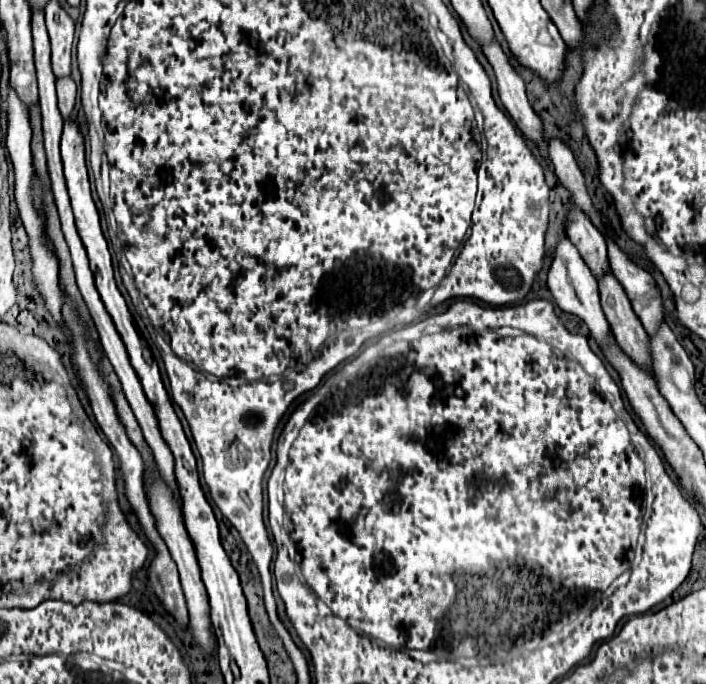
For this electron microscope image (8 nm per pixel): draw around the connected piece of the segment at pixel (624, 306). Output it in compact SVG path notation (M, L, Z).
M606 271L598 277L598 289L602 311L610 321L610 329L618 345L622 345L622 349L626 349L626 353L646 369L646 331L636 317L624 287L612 271Z

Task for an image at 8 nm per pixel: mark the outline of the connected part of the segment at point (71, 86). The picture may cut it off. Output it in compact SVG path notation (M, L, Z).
M60 77L56 81L56 91L58 91L58 109L64 119L70 117L74 103L76 103L76 83L72 77Z

